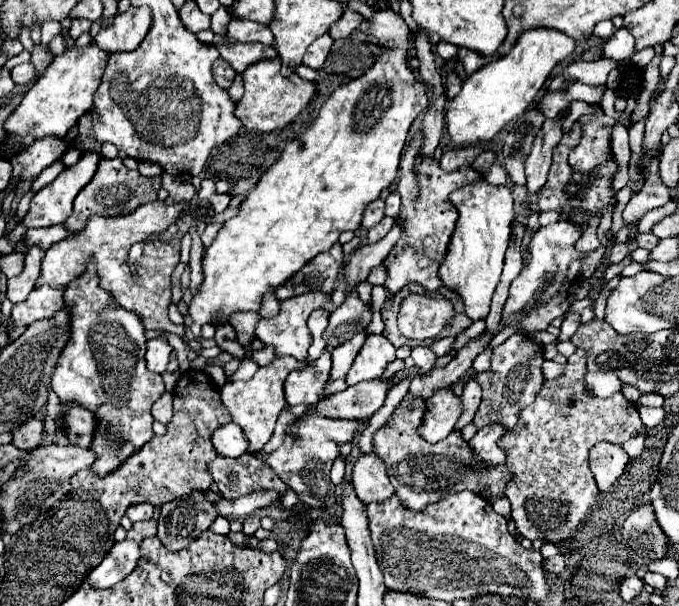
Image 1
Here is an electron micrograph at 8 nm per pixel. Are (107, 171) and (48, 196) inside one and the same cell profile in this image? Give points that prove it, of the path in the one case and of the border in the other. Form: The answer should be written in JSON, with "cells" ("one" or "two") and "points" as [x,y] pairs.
{"cells":"two","points":[[65,224],[65,221],[71,216],[74,200],[81,192],[81,189],[91,182],[102,158]]}

